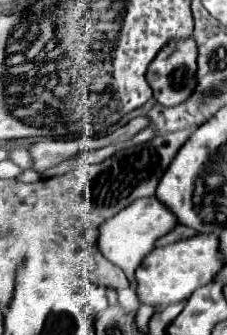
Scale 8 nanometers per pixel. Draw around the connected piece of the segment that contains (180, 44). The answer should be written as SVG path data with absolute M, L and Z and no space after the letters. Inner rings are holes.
M188 37L188 39L174 39L150 63L148 73L146 73L146 81L152 87L154 99L160 105L174 107L174 105L182 103L184 99L188 99L188 95L192 95L192 89L196 87L194 73L196 73L196 41L192 37Z

